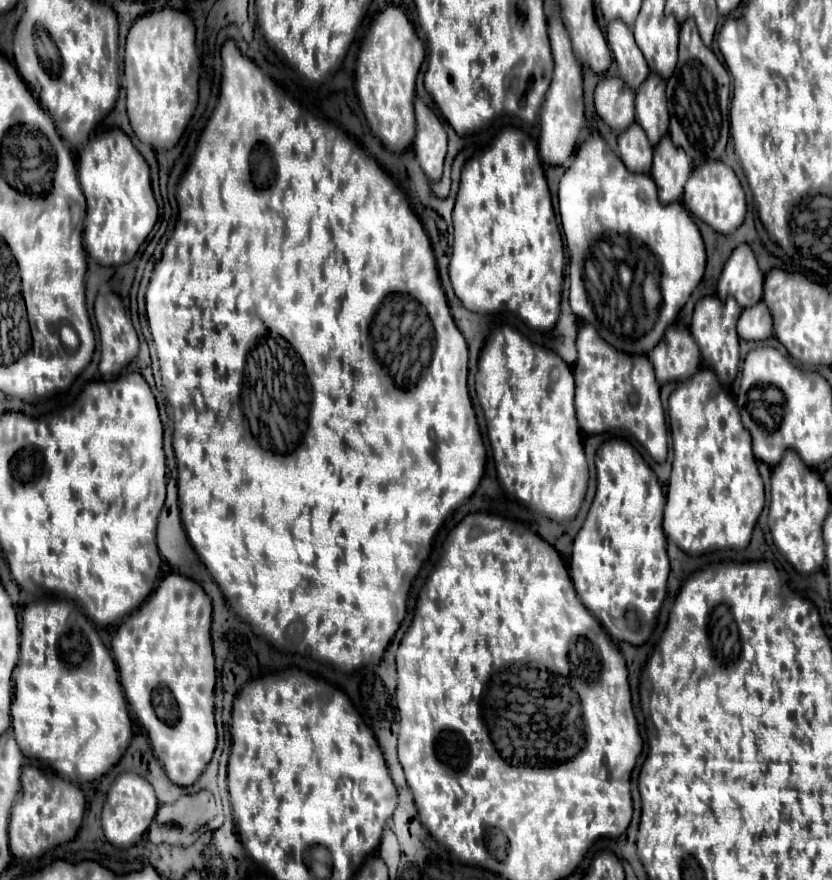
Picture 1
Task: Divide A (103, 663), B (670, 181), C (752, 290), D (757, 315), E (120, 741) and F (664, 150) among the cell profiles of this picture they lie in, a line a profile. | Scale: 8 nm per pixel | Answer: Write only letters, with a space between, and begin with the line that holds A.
A E
B F
C
D

